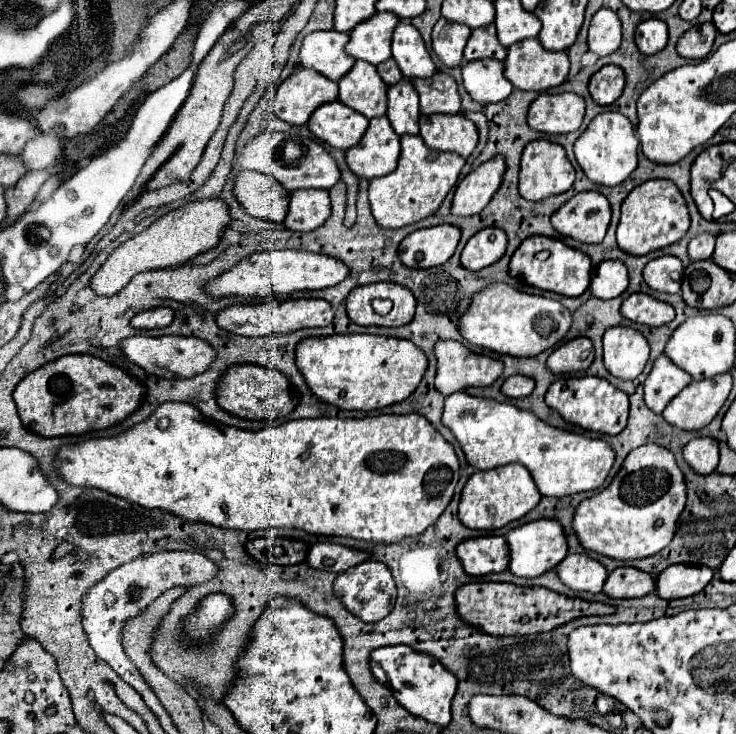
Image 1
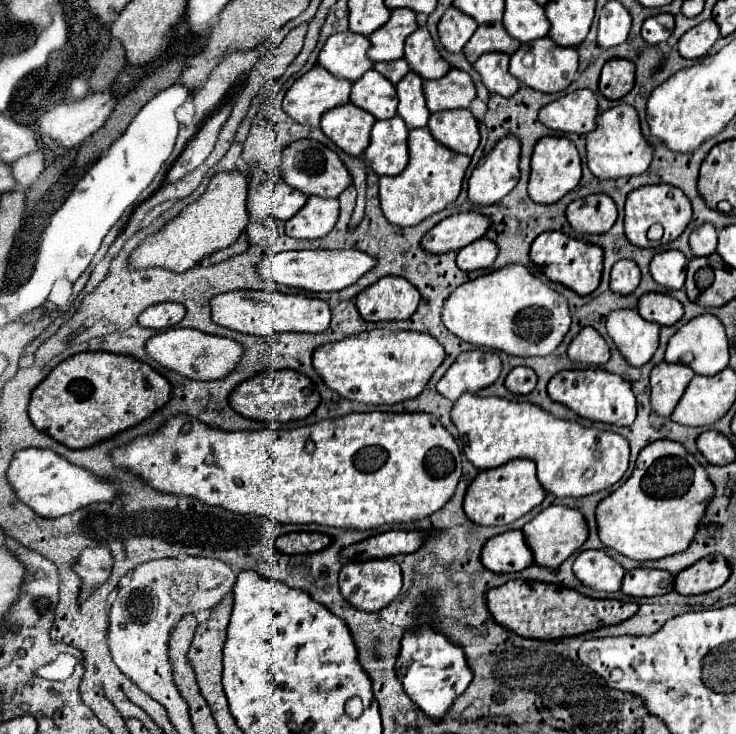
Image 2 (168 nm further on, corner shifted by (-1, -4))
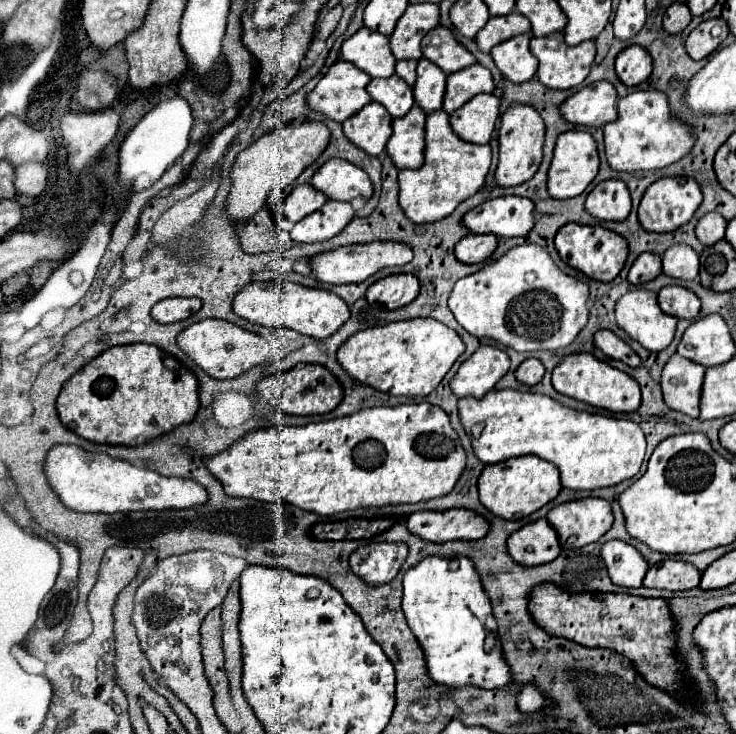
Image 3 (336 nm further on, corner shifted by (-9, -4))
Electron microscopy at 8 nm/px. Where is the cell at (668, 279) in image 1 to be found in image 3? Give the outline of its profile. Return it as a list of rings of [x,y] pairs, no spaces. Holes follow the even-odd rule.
[[[671,245],[663,253],[663,273],[691,281],[699,275],[699,255],[689,245]]]

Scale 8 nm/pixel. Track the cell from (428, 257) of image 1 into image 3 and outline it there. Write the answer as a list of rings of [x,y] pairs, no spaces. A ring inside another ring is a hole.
[[[505,195],[481,203],[463,217],[469,233],[493,233],[497,237],[527,235],[535,225],[535,203],[527,197]]]

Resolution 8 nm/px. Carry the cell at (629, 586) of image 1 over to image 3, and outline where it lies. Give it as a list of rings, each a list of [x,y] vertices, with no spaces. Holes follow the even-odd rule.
[[[661,561],[653,565],[645,579],[645,587],[655,587],[655,589],[669,589],[669,591],[683,591],[683,589],[693,589],[701,581],[701,573],[695,565],[683,563],[683,561]]]

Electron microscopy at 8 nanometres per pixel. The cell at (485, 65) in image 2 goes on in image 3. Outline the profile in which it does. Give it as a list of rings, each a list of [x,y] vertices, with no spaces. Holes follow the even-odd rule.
[[[523,33],[519,37],[513,37],[513,39],[507,39],[505,43],[495,45],[495,49],[491,49],[491,55],[493,55],[497,67],[501,69],[501,73],[505,75],[505,79],[523,83],[535,75],[539,61],[535,61],[535,57],[529,49],[531,37],[533,37],[531,33]]]

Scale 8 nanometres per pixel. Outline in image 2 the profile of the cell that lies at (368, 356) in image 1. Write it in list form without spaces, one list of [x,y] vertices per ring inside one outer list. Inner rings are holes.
[[[377,329],[321,345],[313,353],[313,369],[343,399],[393,405],[417,397],[443,359],[443,347],[427,333]]]

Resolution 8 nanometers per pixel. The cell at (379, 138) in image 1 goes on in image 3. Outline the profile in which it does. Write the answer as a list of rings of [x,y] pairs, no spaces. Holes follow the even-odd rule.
[[[413,105],[407,115],[393,121],[393,135],[387,143],[387,153],[397,169],[415,169],[423,165],[425,117],[423,109]]]

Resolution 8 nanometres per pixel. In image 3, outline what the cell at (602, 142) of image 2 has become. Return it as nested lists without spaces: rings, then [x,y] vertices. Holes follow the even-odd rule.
[[[637,89],[619,99],[619,119],[607,123],[603,131],[607,161],[615,171],[661,169],[683,159],[695,145],[695,131],[669,111],[667,95],[657,89]]]

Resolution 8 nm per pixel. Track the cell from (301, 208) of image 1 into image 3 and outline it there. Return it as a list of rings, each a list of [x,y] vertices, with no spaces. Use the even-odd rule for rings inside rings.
[[[327,201],[317,213],[295,223],[291,229],[291,239],[297,243],[317,243],[335,237],[345,225],[355,217],[351,203],[347,201]]]

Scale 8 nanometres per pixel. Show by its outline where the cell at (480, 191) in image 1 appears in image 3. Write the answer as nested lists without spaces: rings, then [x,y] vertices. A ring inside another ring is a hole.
[[[509,103],[505,113],[501,115],[499,127],[499,165],[495,173],[495,181],[499,187],[515,187],[519,183],[529,181],[543,161],[543,137],[545,125],[539,117],[539,111],[527,103]]]

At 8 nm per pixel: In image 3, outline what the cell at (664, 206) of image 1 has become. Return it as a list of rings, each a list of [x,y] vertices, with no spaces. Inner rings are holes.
[[[663,177],[653,185],[649,185],[649,189],[645,191],[639,205],[639,223],[643,225],[645,231],[653,231],[653,233],[675,231],[693,217],[701,201],[703,201],[703,193],[693,177]]]

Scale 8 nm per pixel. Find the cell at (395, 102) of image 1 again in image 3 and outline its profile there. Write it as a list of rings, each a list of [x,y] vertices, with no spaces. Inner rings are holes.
[[[425,57],[419,59],[413,93],[415,93],[415,101],[419,103],[421,109],[425,109],[425,113],[441,109],[445,81],[447,81],[447,75],[435,63],[427,61]]]

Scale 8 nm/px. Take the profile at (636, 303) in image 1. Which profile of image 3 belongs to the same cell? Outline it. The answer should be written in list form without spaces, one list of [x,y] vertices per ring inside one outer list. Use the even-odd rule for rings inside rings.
[[[667,285],[659,291],[659,307],[677,319],[695,319],[701,309],[701,301],[691,289]]]

